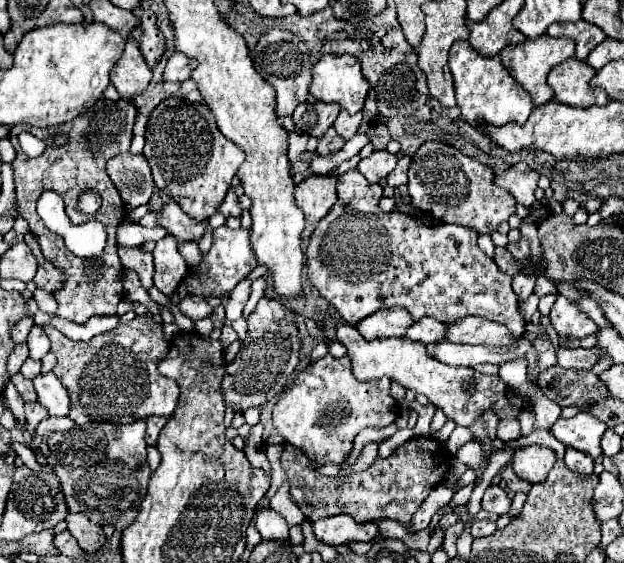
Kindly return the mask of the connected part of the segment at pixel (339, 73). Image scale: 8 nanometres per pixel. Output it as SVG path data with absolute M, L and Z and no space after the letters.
M326 54L312 68L310 94L320 102L336 102L344 110L348 110L350 114L356 114L356 112L362 110L366 94L368 94L368 88L370 88L370 84L360 72L360 62L350 54L342 54L342 56Z

